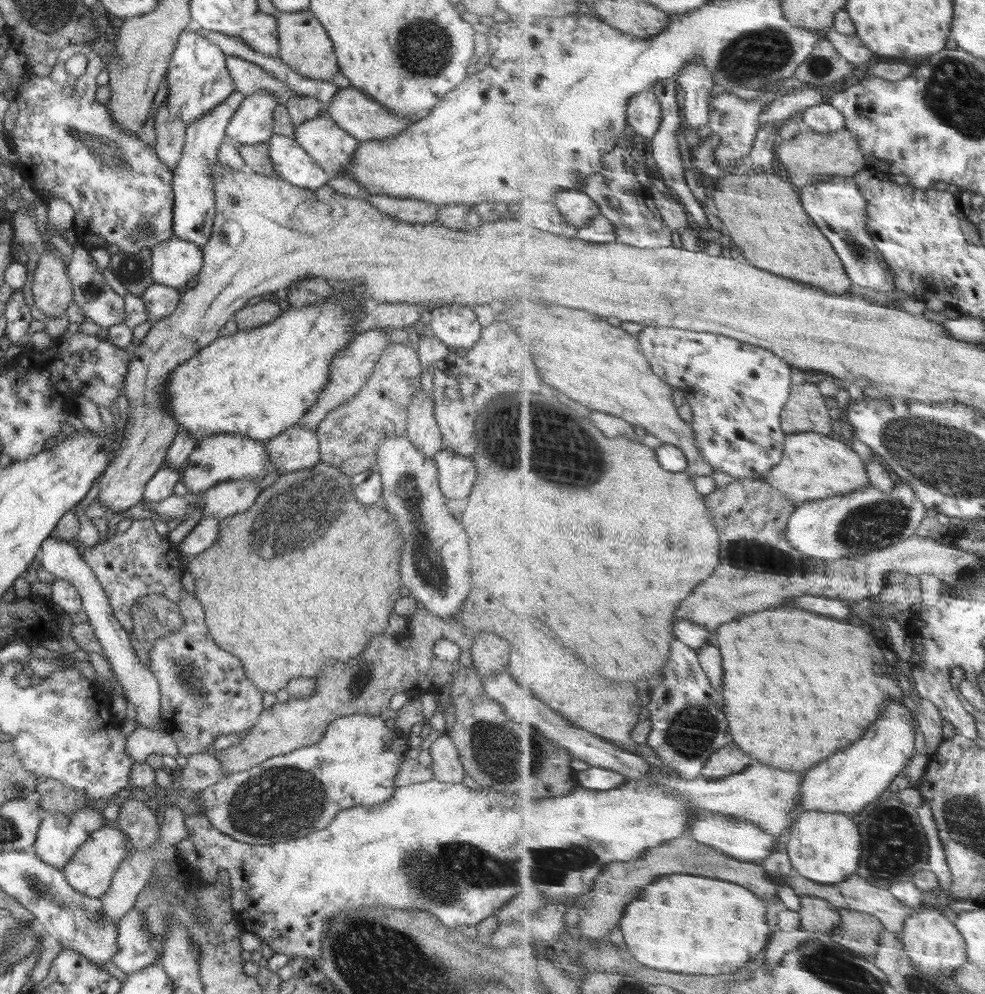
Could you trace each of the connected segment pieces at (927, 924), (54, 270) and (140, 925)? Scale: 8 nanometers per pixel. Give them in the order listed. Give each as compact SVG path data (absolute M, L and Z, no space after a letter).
M933 905L919 908L919 912L908 918L902 939L908 959L912 960L918 966L918 970L925 975L950 977L969 962L969 944L955 919L949 913L942 914Z
M45 250L37 263L31 289L35 307L42 310L44 316L54 318L66 314L73 290L65 258Z
M130 908L117 924L118 938L113 961L120 970L131 975L142 967L159 964L158 950L150 941L148 924L144 914L136 908Z

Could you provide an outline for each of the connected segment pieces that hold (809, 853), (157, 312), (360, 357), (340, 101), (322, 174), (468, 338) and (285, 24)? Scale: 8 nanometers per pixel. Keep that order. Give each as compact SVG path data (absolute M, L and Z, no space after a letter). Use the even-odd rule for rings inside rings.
M808 810L801 813L791 828L789 855L796 873L824 884L840 884L860 869L863 836L855 817L842 812Z
M152 283L140 297L146 306L149 318L158 321L174 312L181 296L177 288Z
M384 327L354 334L354 337L350 339L350 343L344 349L340 349L334 355L334 359L330 361L330 371L328 371L330 375L328 375L327 384L324 386L322 393L318 395L316 403L296 423L296 426L302 426L302 428L310 428L310 430L316 431L318 430L318 424L321 424L322 420L328 416L328 412L334 410L334 408L341 407L350 398L354 398L368 383L370 375L374 371L376 359L382 354L384 347L388 343L392 343L392 341L390 340L390 336L384 332Z
M352 86L338 90L330 106L326 108L325 115L359 142L392 139L406 131L413 123L411 118L393 114L384 105Z
M273 133L267 144L276 176L300 188L317 189L328 184L329 175L302 149L294 136Z
M446 304L434 308L426 321L440 342L463 351L472 348L481 335L475 313L471 307L462 304Z
M310 10L277 12L276 27L278 27L279 58L296 74L314 80L332 81L334 76L340 72L332 39Z

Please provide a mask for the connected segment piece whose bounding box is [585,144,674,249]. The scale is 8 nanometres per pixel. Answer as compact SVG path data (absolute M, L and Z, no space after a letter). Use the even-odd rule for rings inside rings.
M623 144L606 155L604 160L604 170L596 175L594 179L589 179L586 184L586 192L590 194L602 207L602 215L607 216L614 226L616 226L616 232L618 232L618 243L631 245L637 248L671 248L674 247L674 232L673 228L670 228L664 218L662 218L662 212L660 208L656 206L654 198L649 193L649 188L640 184L638 180L638 174L634 170L634 164L636 160L634 156L630 154L630 150Z

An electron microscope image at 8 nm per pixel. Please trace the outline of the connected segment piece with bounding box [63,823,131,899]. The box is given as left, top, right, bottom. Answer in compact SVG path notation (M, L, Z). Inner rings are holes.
M109 823L102 826L86 837L86 841L78 847L78 850L74 852L74 856L64 866L63 874L66 882L76 892L99 899L110 888L112 877L124 861L124 857L130 854L130 851L126 834L117 825Z

